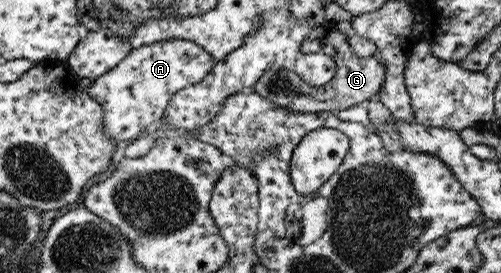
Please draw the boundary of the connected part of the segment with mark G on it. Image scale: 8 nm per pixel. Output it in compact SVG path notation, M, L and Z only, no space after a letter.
M322 25L316 26L302 42L302 53L326 53L337 65L335 76L324 85L314 86L306 83L297 73L291 69L271 69L267 71L255 83L254 92L263 98L276 103L280 109L290 109L295 112L318 113L356 107L358 103L367 103L369 100L377 100L385 80L385 63L381 55L376 51L370 57L357 57L347 42L347 37L337 28Z

